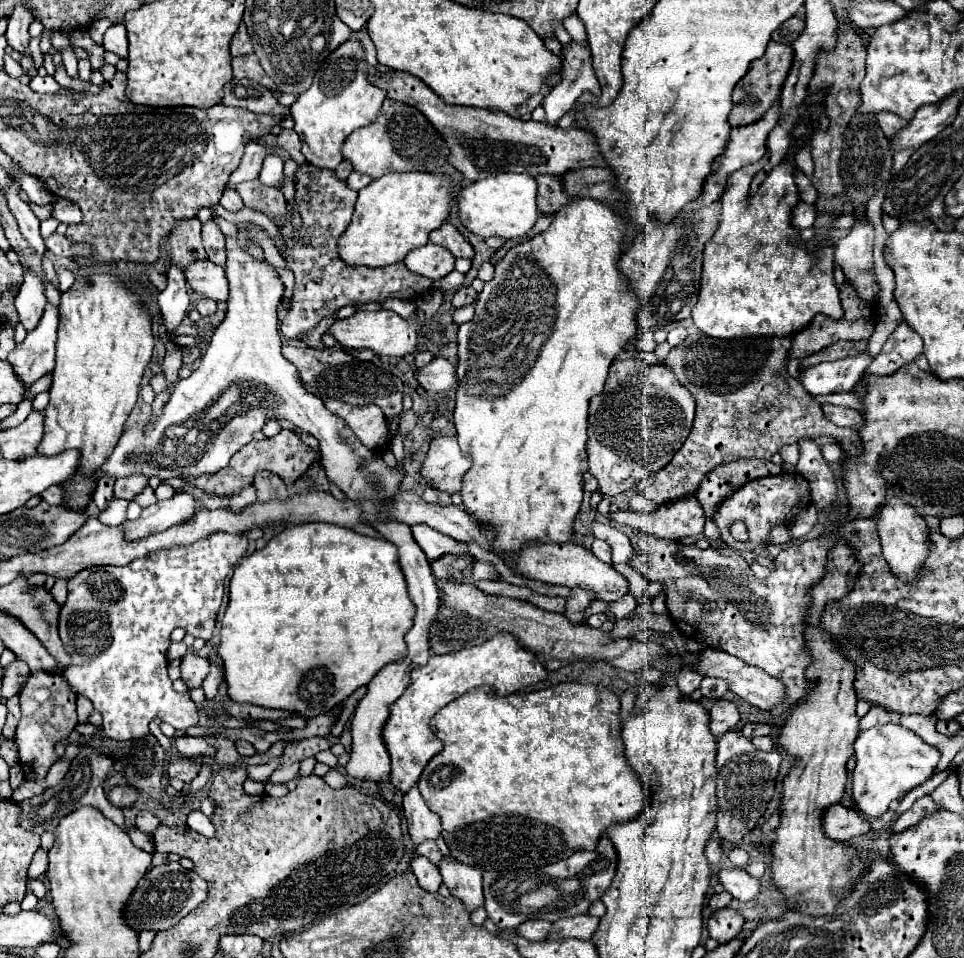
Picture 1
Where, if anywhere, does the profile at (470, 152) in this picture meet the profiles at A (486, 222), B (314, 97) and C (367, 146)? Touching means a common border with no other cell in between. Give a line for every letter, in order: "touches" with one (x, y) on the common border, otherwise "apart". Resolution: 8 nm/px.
A: touches (501, 173)
B: touches (375, 86)
C: touches (428, 119)

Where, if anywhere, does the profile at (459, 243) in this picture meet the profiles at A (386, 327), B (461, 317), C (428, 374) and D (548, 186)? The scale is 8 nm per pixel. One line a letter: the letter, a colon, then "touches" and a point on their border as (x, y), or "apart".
A: apart
B: apart
C: apart
D: apart

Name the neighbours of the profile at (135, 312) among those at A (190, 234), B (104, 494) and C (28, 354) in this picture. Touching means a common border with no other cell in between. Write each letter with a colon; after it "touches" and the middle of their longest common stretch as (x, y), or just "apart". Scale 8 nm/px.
A: apart
B: touches (95, 488)
C: touches (56, 339)

